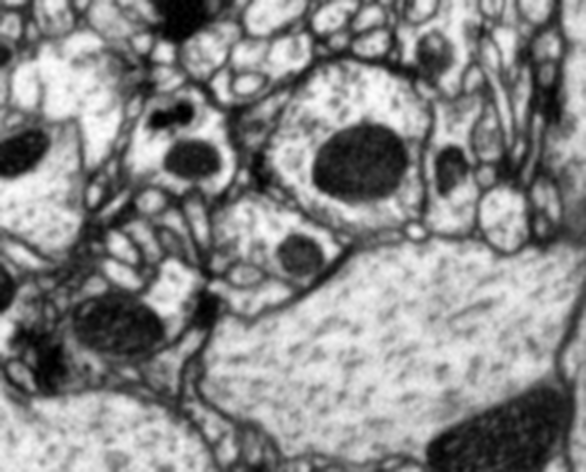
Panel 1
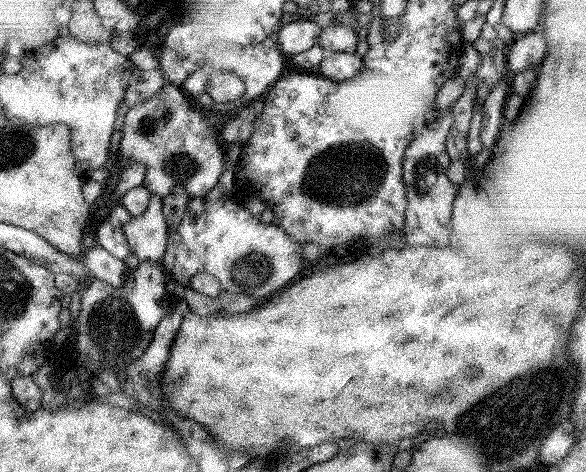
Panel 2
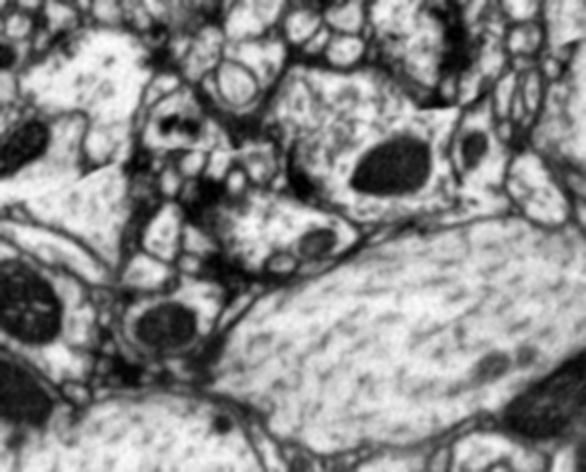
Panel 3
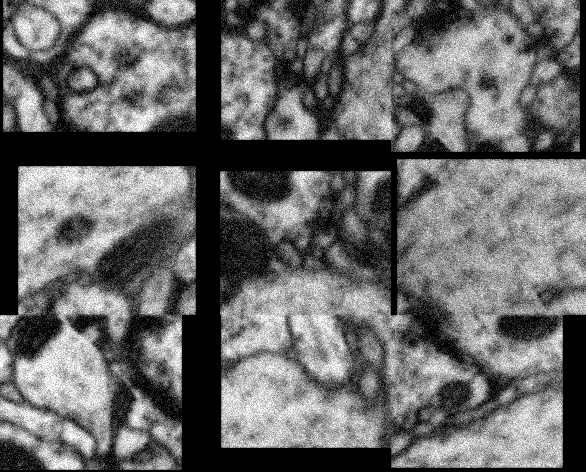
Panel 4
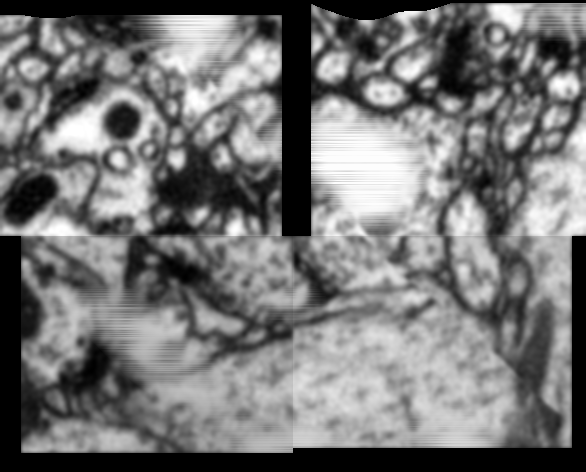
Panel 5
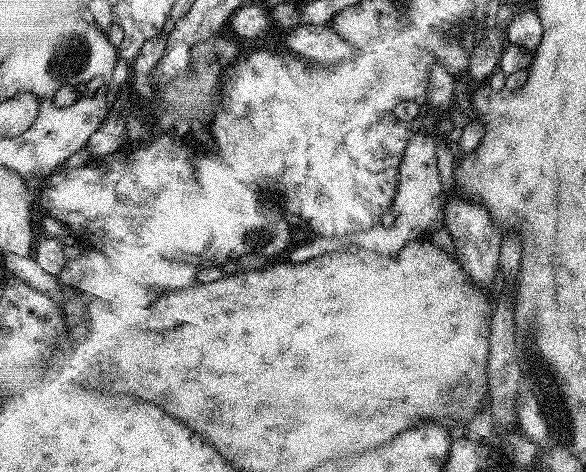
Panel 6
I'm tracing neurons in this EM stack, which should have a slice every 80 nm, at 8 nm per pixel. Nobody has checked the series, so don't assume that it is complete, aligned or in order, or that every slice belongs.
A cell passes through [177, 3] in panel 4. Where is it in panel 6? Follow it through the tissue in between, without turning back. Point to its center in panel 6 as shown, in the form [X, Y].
[318, 44]

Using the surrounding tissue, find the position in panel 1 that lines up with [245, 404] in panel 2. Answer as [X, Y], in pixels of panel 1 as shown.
[258, 398]

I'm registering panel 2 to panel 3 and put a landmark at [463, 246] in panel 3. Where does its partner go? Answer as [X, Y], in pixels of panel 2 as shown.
[400, 281]

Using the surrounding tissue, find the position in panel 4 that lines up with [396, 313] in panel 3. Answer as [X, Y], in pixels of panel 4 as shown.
[559, 174]

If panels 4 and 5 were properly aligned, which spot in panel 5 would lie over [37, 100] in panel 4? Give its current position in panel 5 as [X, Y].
[245, 219]

